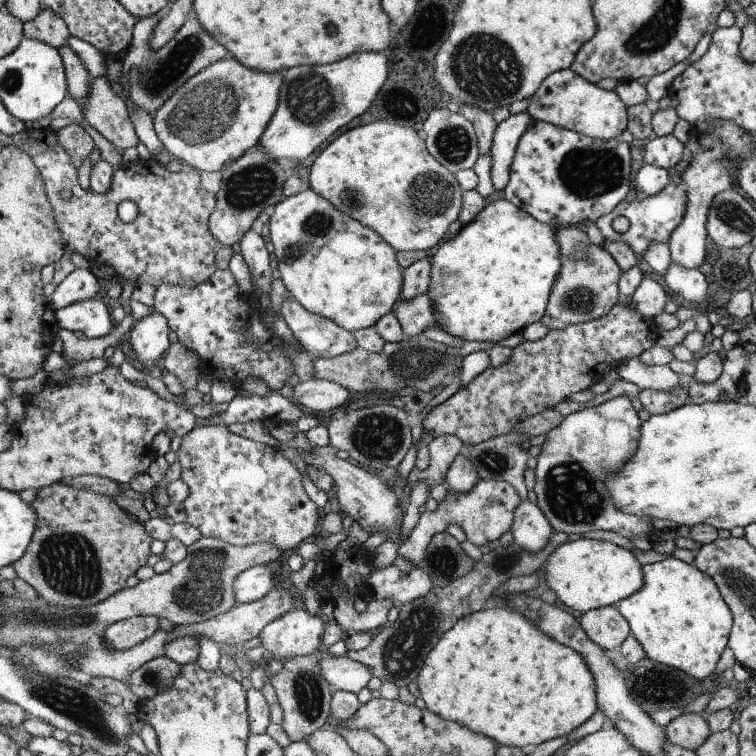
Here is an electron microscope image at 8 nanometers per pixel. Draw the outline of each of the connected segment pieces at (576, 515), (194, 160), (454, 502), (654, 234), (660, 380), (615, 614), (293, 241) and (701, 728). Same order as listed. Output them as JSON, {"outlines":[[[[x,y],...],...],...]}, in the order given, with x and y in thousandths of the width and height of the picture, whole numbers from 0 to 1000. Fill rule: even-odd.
{"outlines":[[[[817,524],[810,529],[802,529],[786,540],[770,540],[767,545],[759,545],[731,569],[722,574],[722,583],[717,587],[717,595],[709,608],[709,664],[720,683],[734,704],[782,705],[783,702],[811,702],[825,710],[856,709],[864,714],[874,702],[868,702],[862,696],[861,685],[844,685],[817,675],[807,659],[807,651],[802,646],[802,627],[817,627],[820,619],[839,603],[844,579],[847,579],[847,553],[843,552],[836,537],[836,528],[831,524]]],[[[307,73],[251,103],[202,152],[202,169],[217,197],[245,220],[294,226],[345,187],[368,142],[376,101],[331,91]]],[[[634,634],[632,640],[616,653],[601,653],[598,648],[591,649],[590,659],[579,667],[579,672],[574,677],[563,676],[557,680],[545,706],[526,726],[526,733],[537,738],[540,743],[545,743],[549,751],[553,743],[562,738],[563,722],[569,714],[577,706],[589,704],[590,697],[595,693],[607,696],[616,706],[616,714],[628,722],[656,721],[659,713],[676,701],[681,673],[689,664],[688,656],[677,640],[657,634]]],[[[888,241],[876,254],[870,254],[868,258],[847,261],[836,267],[829,267],[828,265],[820,267],[812,278],[794,286],[787,298],[804,320],[828,320],[828,325],[832,324],[841,339],[852,339],[854,331],[865,320],[884,323],[886,312],[899,299],[899,294],[902,294],[905,283],[907,283],[907,270],[909,261],[903,246],[894,246]],[[816,286],[825,286],[833,292],[833,302],[825,310],[815,307],[808,299],[808,292]]],[[[847,471],[817,479],[812,489],[820,501],[837,507],[847,515],[894,516],[897,511],[906,508],[905,499],[894,495],[884,483],[857,484]]],[[[815,800],[778,807],[766,823],[775,841],[796,860],[820,856],[835,839],[828,817],[823,816]]],[[[405,246],[396,257],[384,259],[365,270],[364,274],[362,282],[357,287],[356,304],[360,319],[356,327],[358,328],[360,340],[368,352],[366,356],[370,358],[372,370],[376,373],[376,377],[378,377],[380,386],[392,396],[399,406],[403,406],[405,410],[414,415],[439,423],[439,426],[446,427],[447,431],[455,434],[455,437],[460,437],[466,442],[474,437],[496,433],[497,426],[505,422],[505,418],[521,413],[521,405],[530,393],[533,358],[525,347],[526,333],[521,331],[519,325],[515,325],[513,320],[507,317],[503,310],[480,299],[479,294],[474,294],[471,288],[464,288],[460,283],[455,283],[455,280],[447,278],[434,263],[426,262],[425,258],[421,258],[419,254],[409,246]]],[[[905,943],[880,960],[880,974],[885,981],[918,995],[934,981],[939,971],[930,944]]]]}

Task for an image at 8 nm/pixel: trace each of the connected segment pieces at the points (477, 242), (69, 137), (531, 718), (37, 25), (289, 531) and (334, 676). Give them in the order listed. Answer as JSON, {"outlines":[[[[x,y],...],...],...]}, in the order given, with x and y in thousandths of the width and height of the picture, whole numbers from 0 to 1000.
{"outlines":[[[[672,265],[648,267],[626,294],[614,298],[606,310],[591,313],[575,329],[569,347],[571,349],[571,373],[569,373],[565,392],[571,397],[571,410],[574,410],[574,418],[577,418],[578,433],[595,442],[595,444],[603,444],[603,447],[611,447],[611,450],[619,452],[661,452],[661,450],[667,450],[676,443],[690,440],[702,429],[713,426],[722,415],[722,405],[725,405],[730,378],[733,378],[733,373],[735,373],[738,362],[743,357],[743,341],[741,341],[741,323],[738,323],[738,312],[735,312],[735,300],[718,296],[709,288],[701,287],[701,283],[693,280],[685,272],[680,272]]],[[[99,163],[77,172],[75,184],[79,185],[81,193],[86,196],[87,204],[97,212],[97,220],[102,225],[104,225],[108,214],[119,206],[124,196],[127,196],[119,177]]],[[[648,800],[608,817],[579,844],[550,899],[563,938],[587,952],[606,955],[619,966],[656,979],[661,985],[700,992],[757,970],[791,939],[788,902],[775,870],[754,854],[722,841],[693,812],[672,802]]],[[[56,11],[45,28],[34,29],[33,48],[78,65],[91,56],[91,34],[79,20],[71,19],[62,11]]],[[[299,561],[257,563],[241,579],[233,598],[239,634],[250,643],[250,659],[243,663],[247,690],[269,710],[291,713],[308,722],[336,721],[344,717],[365,720],[372,733],[392,730],[392,725],[418,709],[421,675],[399,646],[397,622],[373,603],[368,594],[312,575]]],[[[438,865],[425,866],[425,886],[442,913],[474,918],[493,897],[492,886],[459,866],[440,869]]]]}

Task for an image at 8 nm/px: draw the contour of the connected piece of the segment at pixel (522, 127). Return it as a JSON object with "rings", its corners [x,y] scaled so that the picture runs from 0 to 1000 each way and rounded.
{"rings":[[[694,147],[676,152],[671,159],[657,164],[648,198],[649,238],[656,253],[667,253],[672,245],[675,220],[677,220],[687,184],[705,161],[704,153]]]}

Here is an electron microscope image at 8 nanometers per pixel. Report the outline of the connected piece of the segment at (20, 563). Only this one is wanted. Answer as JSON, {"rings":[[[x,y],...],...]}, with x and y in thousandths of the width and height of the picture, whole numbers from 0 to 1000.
{"rings":[[[78,636],[70,642],[61,643],[57,647],[50,648],[48,659],[38,667],[50,680],[49,698],[42,702],[42,713],[38,717],[38,726],[33,729],[33,734],[26,738],[21,745],[16,746],[24,765],[28,765],[36,770],[42,778],[50,784],[50,790],[56,791],[65,799],[82,802],[83,804],[94,803],[116,803],[131,799],[132,796],[140,795],[140,791],[149,790],[151,783],[160,783],[161,778],[167,775],[167,767],[180,761],[180,754],[188,751],[193,745],[193,741],[198,738],[198,720],[201,720],[201,709],[190,701],[189,693],[185,689],[164,677],[156,667],[143,655],[131,653],[123,649],[106,648],[102,644],[90,643],[86,638]]]}

